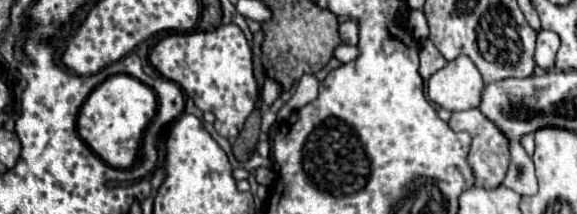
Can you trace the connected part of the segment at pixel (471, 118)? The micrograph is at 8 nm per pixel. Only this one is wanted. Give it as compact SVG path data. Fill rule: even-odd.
M466 109L466 111L456 111L452 113L448 125L454 131L466 131L472 137L472 145L470 145L470 153L468 153L468 163L474 171L476 177L476 185L492 189L496 185L502 183L504 173L508 169L508 141L504 141L504 135L496 129L496 125L492 125L492 121L488 121L480 109Z

